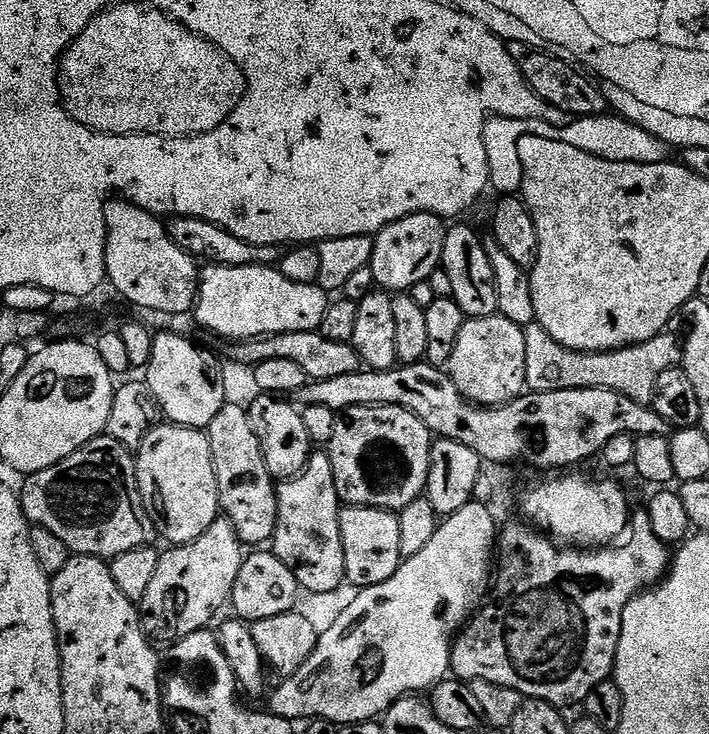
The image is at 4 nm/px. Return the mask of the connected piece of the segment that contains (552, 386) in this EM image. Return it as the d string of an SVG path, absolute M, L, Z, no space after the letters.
M541 324L528 325L526 338L526 388L530 392L601 388L614 390L639 404L651 405L654 386L664 371L683 361L684 349L679 339L661 334L631 348L616 348L612 352L575 352L550 338Z

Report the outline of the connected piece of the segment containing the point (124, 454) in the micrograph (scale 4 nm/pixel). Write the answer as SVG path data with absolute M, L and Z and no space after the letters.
M110 435L97 436L89 444L70 454L70 458L41 472L31 473L25 480L28 481L25 482L24 489L19 489L18 495L29 525L50 530L50 534L62 538L62 542L66 542L66 546L75 555L93 556L110 562L118 554L149 547L155 541L152 539L157 539L156 525L145 510L142 494L138 490L133 453Z

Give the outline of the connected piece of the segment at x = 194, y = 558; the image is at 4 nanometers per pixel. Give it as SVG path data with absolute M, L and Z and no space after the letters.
M217 518L210 526L210 530L206 530L206 534L202 534L202 538L189 544L169 547L167 550L161 551L158 571L154 574L149 589L146 590L146 598L139 601L138 607L142 617L144 635L157 645L171 646L190 634L205 631L211 625L208 623L215 618L216 611L227 600L233 599L234 581L238 578L238 570L242 570L246 548L240 543L231 522L226 518Z

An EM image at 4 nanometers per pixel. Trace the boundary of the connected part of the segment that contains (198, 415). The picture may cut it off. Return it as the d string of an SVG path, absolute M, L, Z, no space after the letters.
M157 331L153 335L146 382L150 390L154 390L154 398L158 398L161 413L171 423L184 428L207 430L226 403L224 372L219 358L176 332Z

